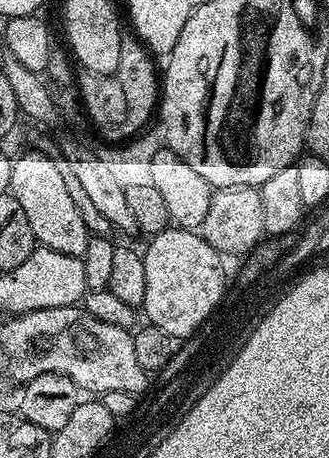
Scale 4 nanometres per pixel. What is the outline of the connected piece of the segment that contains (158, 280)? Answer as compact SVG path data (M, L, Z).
M177 226L165 228L160 234L149 237L148 243L150 245L142 252L146 289L140 305L141 311L144 316L146 311L145 319L149 323L166 331L167 334L179 338L190 336L217 310L218 303L226 292L226 272L222 269L223 257L202 235L189 228Z

